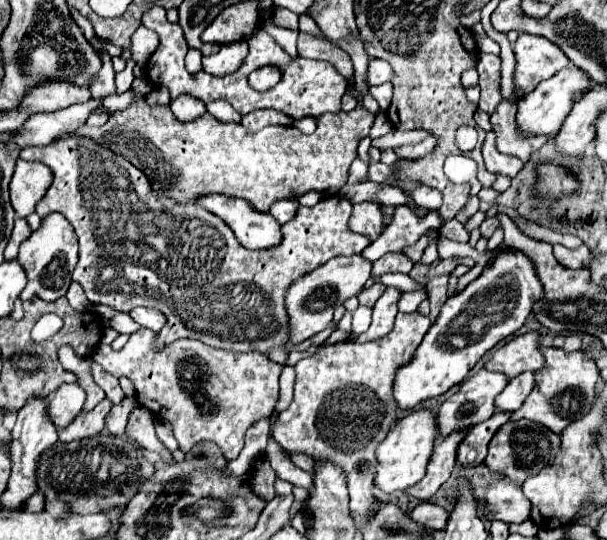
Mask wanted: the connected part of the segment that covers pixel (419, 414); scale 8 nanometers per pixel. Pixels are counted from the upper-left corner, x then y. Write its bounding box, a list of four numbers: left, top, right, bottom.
[373,409,437,493]

